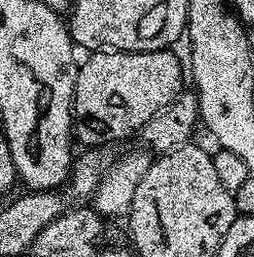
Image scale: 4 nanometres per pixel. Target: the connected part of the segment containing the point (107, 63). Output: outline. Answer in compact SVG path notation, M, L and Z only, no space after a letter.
M102 49L87 55L88 59L79 63L76 71L76 91L74 92L74 100L72 101L72 113L74 115L74 138L77 143L81 142L81 147L84 148L104 148L107 142L120 142L123 138L128 138L132 133L143 131L144 126L154 116L158 116L158 112L162 112L168 105L173 102L176 95L181 93L183 82L186 82L186 70L180 67L178 59L172 55L171 49L155 50L154 52L130 52L129 50L110 50Z

